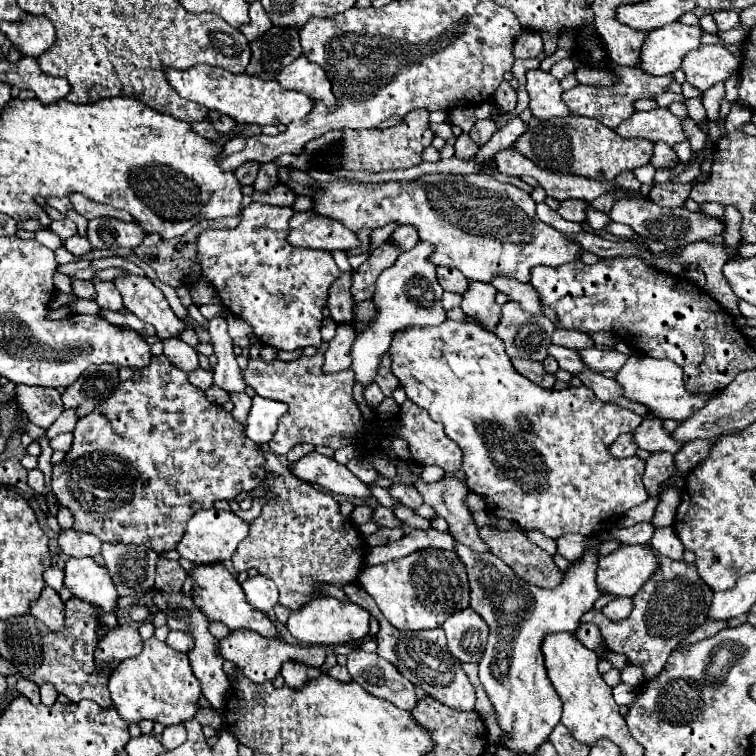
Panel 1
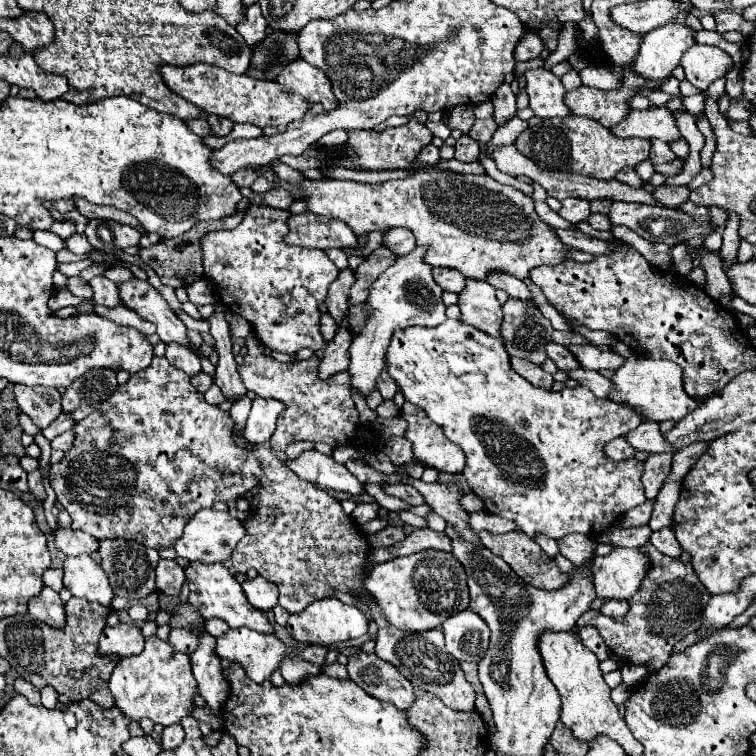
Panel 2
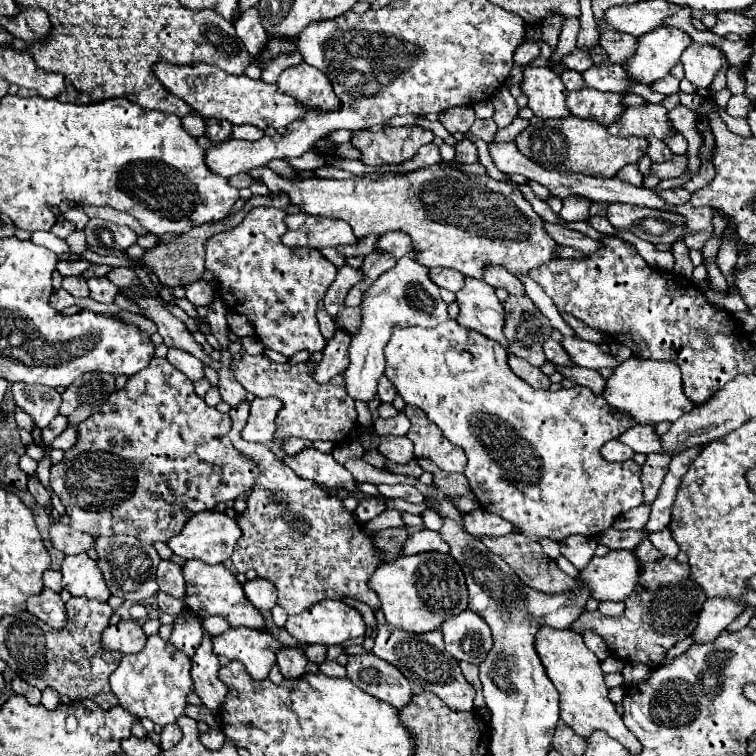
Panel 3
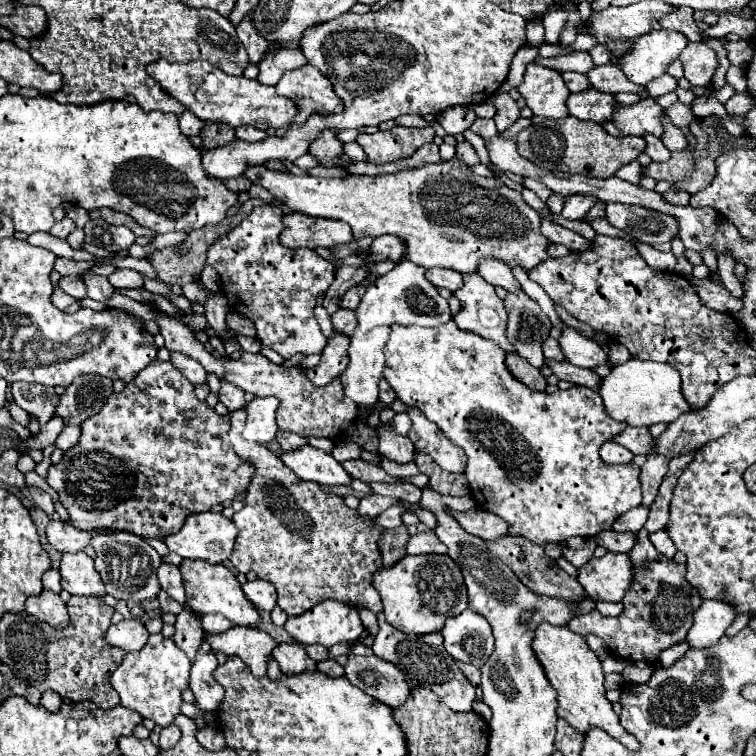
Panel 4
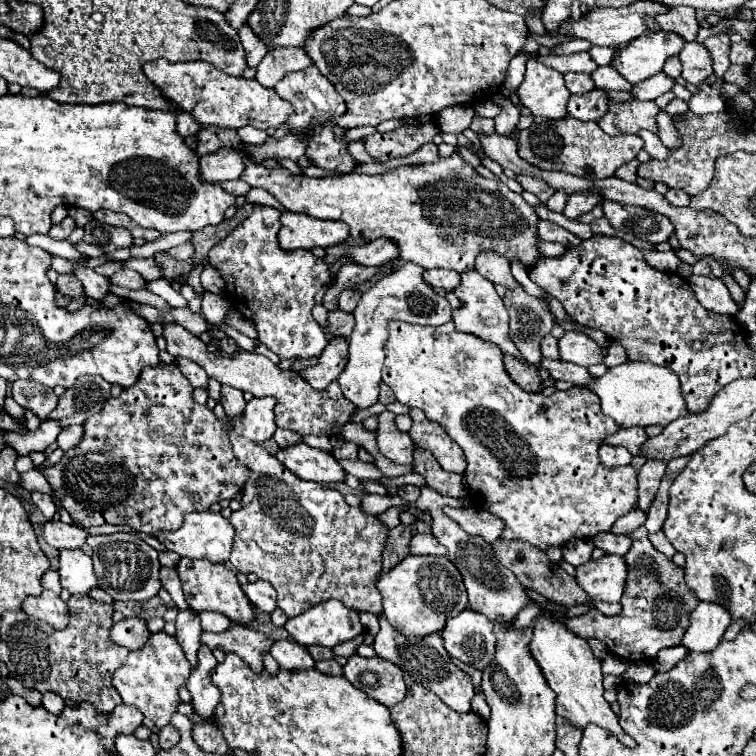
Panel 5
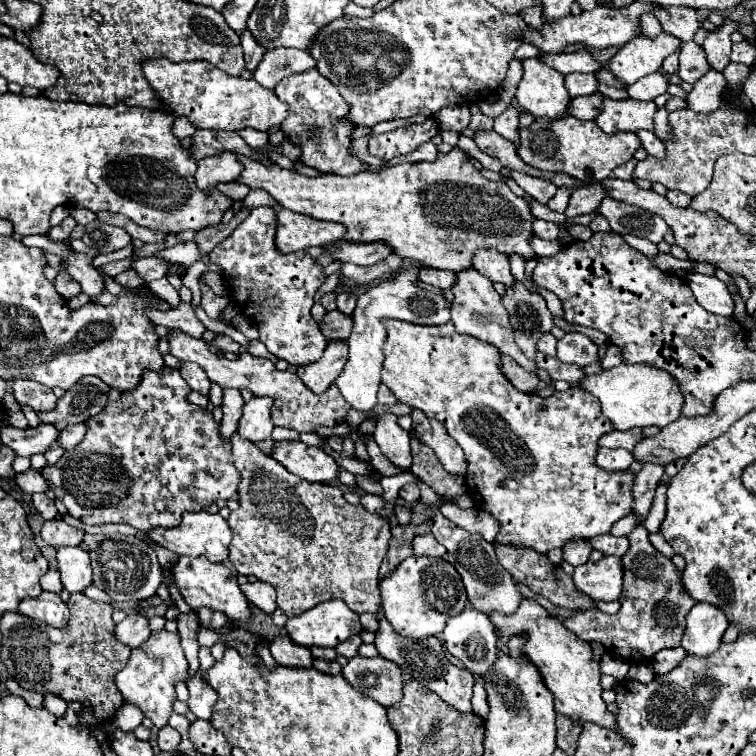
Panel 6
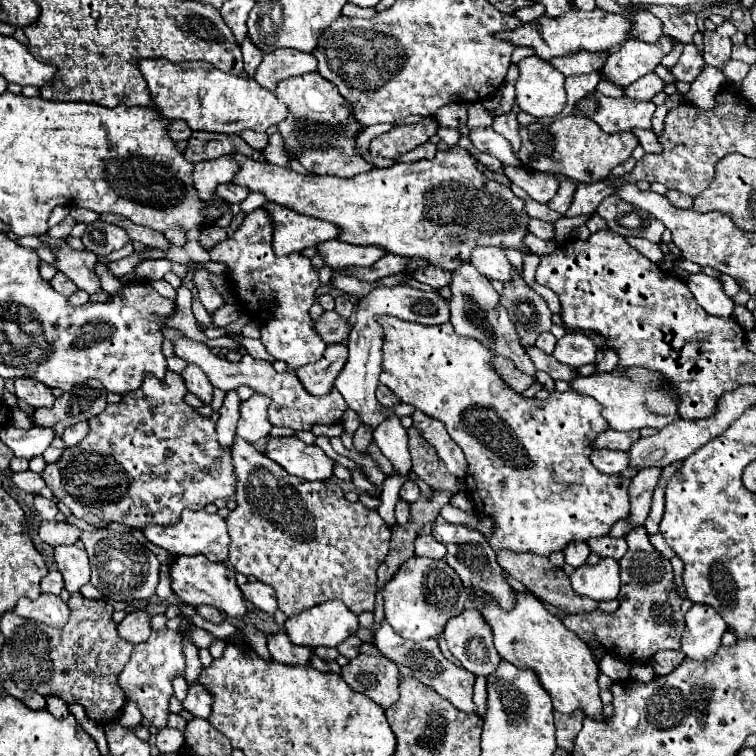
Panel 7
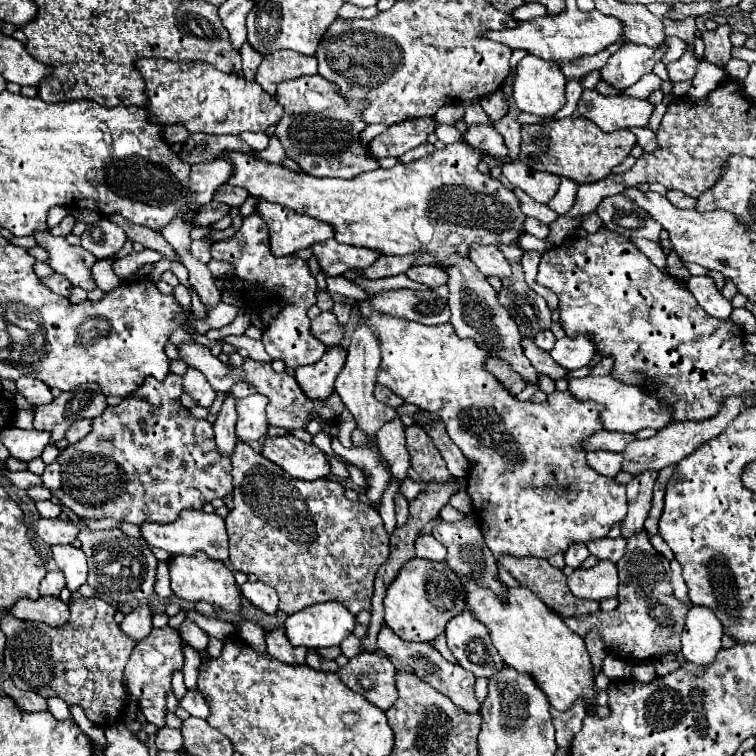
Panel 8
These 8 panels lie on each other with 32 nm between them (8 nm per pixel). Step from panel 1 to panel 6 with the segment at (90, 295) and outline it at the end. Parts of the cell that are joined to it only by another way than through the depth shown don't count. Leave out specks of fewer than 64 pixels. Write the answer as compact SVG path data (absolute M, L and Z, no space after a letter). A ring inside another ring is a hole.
M60 272L60 274L56 276L54 288L56 288L58 294L62 294L64 298L72 298L72 296L78 296L78 294L82 292L80 284L76 284L76 280L72 280L66 272Z

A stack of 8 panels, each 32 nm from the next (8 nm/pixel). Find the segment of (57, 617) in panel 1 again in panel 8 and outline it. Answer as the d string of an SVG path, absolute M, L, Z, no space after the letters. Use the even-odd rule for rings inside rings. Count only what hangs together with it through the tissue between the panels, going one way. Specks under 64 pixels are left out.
M40 596L38 600L30 600L30 598L20 598L14 608L12 614L20 620L36 620L36 622L44 622L48 626L64 626L68 622L68 606L54 596Z

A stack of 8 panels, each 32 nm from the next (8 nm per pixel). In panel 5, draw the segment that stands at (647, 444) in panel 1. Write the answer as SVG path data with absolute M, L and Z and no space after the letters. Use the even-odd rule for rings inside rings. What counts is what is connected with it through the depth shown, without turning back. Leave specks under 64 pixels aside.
M622 428L622 432L616 432L604 440L604 444L614 444L614 446L624 446L628 452L638 456L642 452L642 446L646 444L648 436L644 428Z

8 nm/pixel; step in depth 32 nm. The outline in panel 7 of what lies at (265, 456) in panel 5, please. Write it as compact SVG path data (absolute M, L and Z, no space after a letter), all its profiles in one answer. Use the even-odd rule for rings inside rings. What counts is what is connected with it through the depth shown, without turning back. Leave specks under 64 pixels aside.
M234 436L232 460L238 476L236 502L238 508L226 518L230 532L230 564L244 576L256 576L270 584L278 594L278 608L286 616L296 616L306 608L326 600L342 600L354 614L374 612L376 606L376 570L388 554L390 528L362 502L348 502L336 482L306 482L290 476L280 464L258 452L250 442Z

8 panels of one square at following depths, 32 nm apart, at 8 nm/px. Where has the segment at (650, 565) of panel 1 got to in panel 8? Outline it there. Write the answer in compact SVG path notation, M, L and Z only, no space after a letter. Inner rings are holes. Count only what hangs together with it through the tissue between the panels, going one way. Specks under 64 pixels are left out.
M600 560L592 568L576 568L568 578L568 586L578 598L614 598L618 594L618 568L612 560Z

